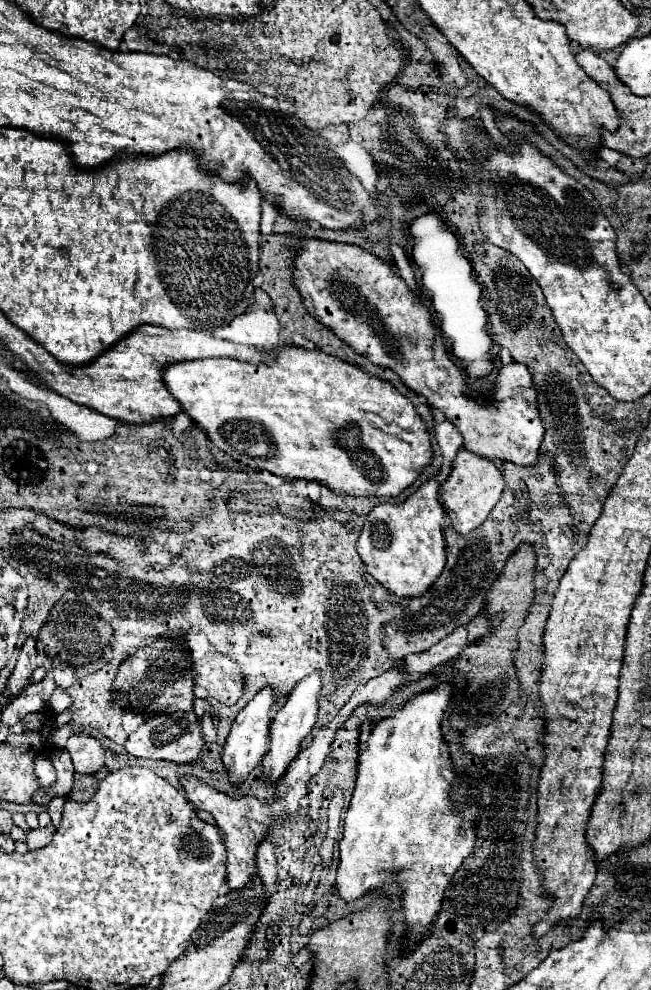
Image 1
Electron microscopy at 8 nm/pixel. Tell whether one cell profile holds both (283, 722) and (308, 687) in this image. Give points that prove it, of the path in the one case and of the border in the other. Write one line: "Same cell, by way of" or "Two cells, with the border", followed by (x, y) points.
Same cell, by way of (283, 720)

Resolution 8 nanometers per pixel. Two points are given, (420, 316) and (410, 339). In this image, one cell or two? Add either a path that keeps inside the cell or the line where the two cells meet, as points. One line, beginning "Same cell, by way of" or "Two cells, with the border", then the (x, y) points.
Same cell, by way of (421, 330)

